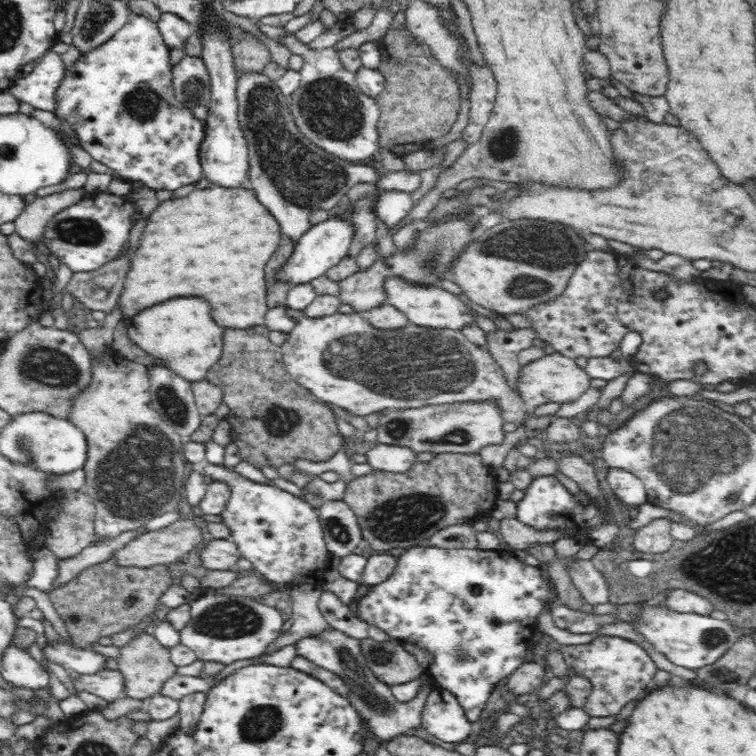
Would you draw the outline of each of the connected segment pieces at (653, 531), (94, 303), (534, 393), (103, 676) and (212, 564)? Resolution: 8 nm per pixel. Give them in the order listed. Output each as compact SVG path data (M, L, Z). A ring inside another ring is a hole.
M656 518L637 529L633 543L636 551L656 555L673 550L678 543L670 534L670 523L666 518Z
M130 258L114 259L90 273L73 273L62 291L73 294L92 311L100 310L110 314L118 304L124 278L128 274ZM124 260L124 262L122 262Z
M552 353L521 366L517 390L528 406L536 408L550 402L562 404L576 400L590 387L590 379L589 374L574 359L564 354Z
M104 668L102 673L92 677L82 674L73 682L76 691L96 694L96 696L100 696L100 698L111 703L126 695L124 676L118 670Z
M228 538L214 539L200 548L200 558L204 567L210 571L234 570L239 558L242 557L238 546Z

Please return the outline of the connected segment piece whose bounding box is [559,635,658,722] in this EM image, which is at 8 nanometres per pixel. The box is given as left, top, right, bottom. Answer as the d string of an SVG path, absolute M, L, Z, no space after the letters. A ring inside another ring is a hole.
M600 635L588 644L560 645L559 651L568 669L592 684L587 702L582 707L597 722L600 716L617 715L630 700L639 699L654 681L657 667L652 658L634 641L616 636Z

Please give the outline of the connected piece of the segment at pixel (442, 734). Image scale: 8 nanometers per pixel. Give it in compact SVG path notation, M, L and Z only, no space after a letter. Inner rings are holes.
M434 686L422 710L422 727L434 738L452 744L470 736L472 726L452 692Z

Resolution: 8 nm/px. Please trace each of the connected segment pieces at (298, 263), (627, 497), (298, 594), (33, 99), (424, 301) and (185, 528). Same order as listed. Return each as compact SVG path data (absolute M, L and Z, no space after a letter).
M330 218L315 225L302 235L299 241L295 242L295 249L290 258L283 264L280 272L276 274L276 280L286 284L306 284L318 276L324 276L326 272L336 266L344 257L348 257L348 251L355 236L354 223L348 220L336 220Z
M609 468L606 480L614 496L627 508L639 508L647 503L646 487L635 474L622 468Z
M296 585L289 590L293 601L292 625L287 633L279 635L274 642L268 644L266 653L276 651L282 646L294 644L302 638L318 636L322 630L326 630L329 624L319 610L318 604L322 587L311 585Z
M50 50L31 74L17 79L16 84L7 92L19 102L54 113L59 106L57 93L65 76L65 64L61 56Z
M388 278L384 282L387 294L387 304L401 310L409 318L412 325L426 327L427 329L446 330L460 332L463 326L474 323L472 313L476 307L471 305L466 299L442 289L436 288L417 288L413 284L405 284L401 278Z
M180 518L178 521L166 527L153 531L146 531L144 534L138 536L138 538L134 538L132 542L128 542L124 548L116 550L112 557L113 564L116 567L133 566L144 569L156 565L176 563L179 558L194 550L198 540L201 539L200 529L197 528L195 520L196 519Z

